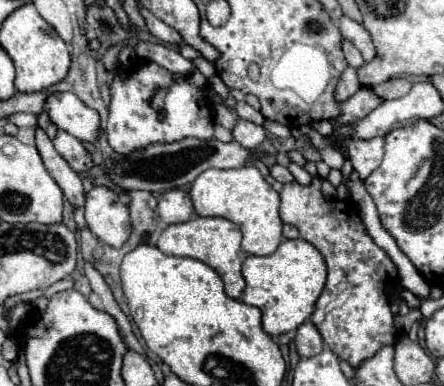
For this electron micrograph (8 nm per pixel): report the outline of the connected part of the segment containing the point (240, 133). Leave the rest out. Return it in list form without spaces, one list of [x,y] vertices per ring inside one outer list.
[[[239,119],[233,129],[233,139],[245,149],[255,149],[265,139],[265,127],[259,127],[251,121]]]

